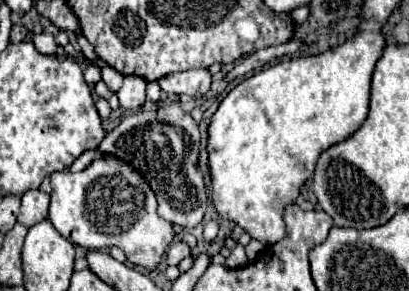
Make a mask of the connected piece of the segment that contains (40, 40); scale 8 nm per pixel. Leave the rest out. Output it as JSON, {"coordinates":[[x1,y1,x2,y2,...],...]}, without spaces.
{"coordinates":[[39,33,39,35,33,35,33,45,37,47,39,53,45,53,45,55,51,55,51,33]]}

